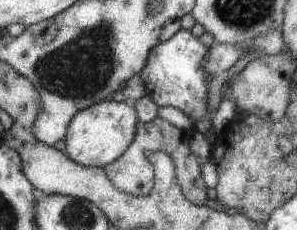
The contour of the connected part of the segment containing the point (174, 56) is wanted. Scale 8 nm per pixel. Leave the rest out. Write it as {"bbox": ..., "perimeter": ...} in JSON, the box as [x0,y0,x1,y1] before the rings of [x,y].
{"bbox":[140,28,208,124],"perimeter":[[[179,28],[169,40],[150,49],[140,78],[149,96],[156,106],[171,106],[186,114],[193,124],[205,115],[207,84],[201,62],[208,47],[203,46],[189,30]]]}

